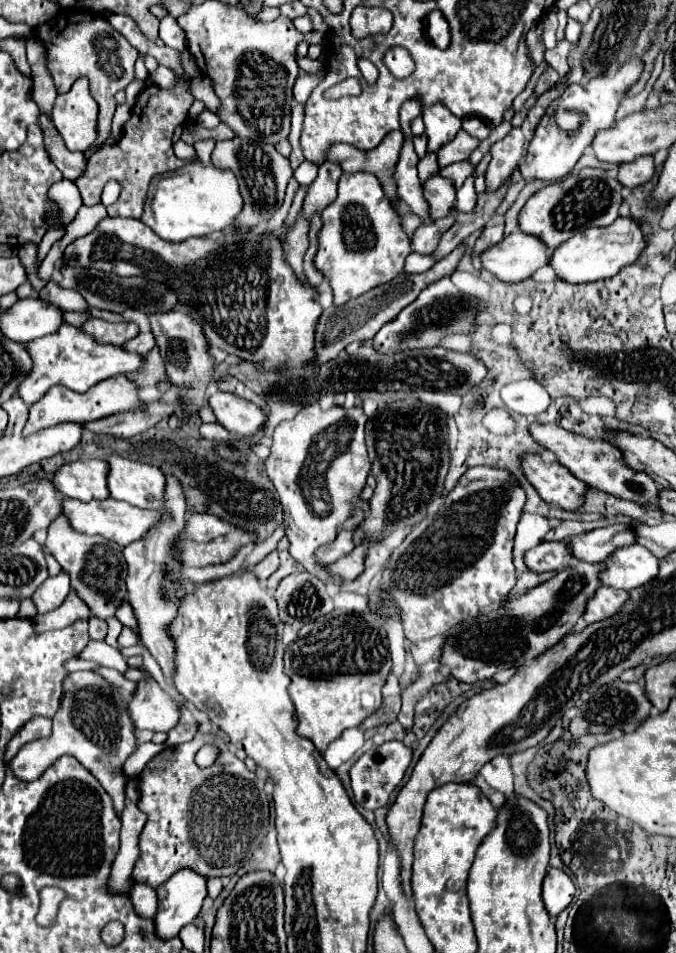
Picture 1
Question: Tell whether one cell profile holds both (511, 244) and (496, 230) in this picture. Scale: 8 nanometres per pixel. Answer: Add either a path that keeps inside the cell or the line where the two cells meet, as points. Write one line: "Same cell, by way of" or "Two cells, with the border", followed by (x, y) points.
Two cells, with the border (478, 256), (480, 255), (480, 253), (483, 253), (485, 250), (488, 250), (490, 247), (496, 245), (496, 243), (502, 241), (505, 235)

